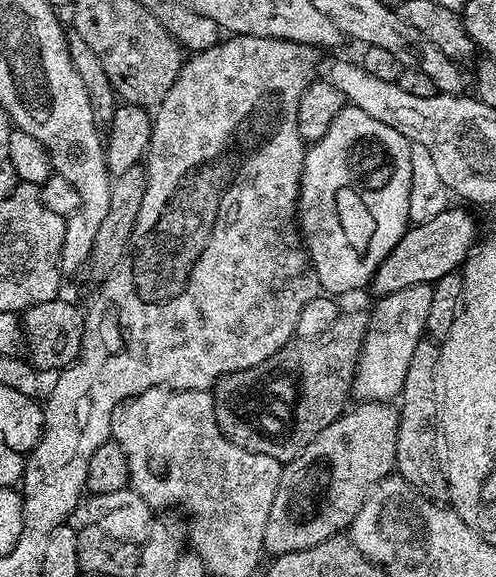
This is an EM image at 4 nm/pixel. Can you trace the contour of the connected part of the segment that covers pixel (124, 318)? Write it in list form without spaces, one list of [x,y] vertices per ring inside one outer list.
[[[230,35],[219,41],[216,47],[208,47],[208,51],[200,51],[183,60],[176,83],[172,83],[168,95],[164,95],[152,117],[152,139],[144,158],[145,189],[131,235],[130,249],[116,275],[101,282],[102,290],[98,298],[91,303],[90,310],[85,310],[82,349],[78,352],[78,358],[74,364],[61,370],[56,387],[44,402],[42,438],[34,450],[24,457],[24,461],[30,464],[30,477],[58,477],[64,483],[84,483],[88,479],[88,459],[92,459],[92,451],[96,451],[96,447],[103,445],[110,437],[112,407],[152,387],[213,390],[224,375],[264,363],[295,336],[296,319],[300,319],[304,303],[320,293],[318,276],[310,263],[310,255],[306,252],[300,232],[297,206],[308,148],[298,130],[298,108],[304,91],[315,76],[314,53],[311,46],[297,45],[295,41]]]

